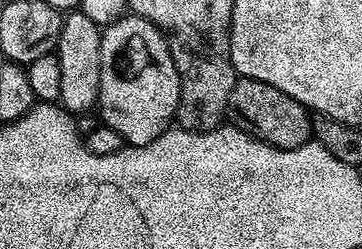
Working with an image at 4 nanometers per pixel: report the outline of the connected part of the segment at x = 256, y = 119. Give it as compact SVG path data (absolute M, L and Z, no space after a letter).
M240 78L228 97L226 118L231 125L246 130L261 142L269 142L279 150L293 150L307 146L312 138L312 118L309 111L300 102L278 92L270 84L262 84L253 78Z

